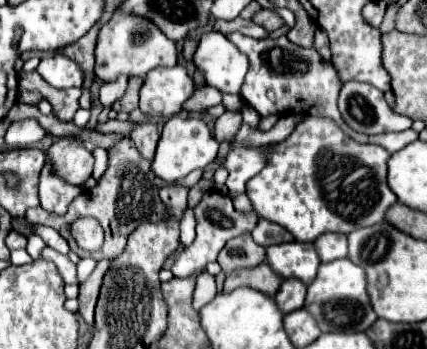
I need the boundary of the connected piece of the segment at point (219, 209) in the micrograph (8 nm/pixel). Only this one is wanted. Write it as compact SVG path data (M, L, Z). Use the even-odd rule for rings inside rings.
M207 191L203 195L201 203L193 211L195 211L195 219L197 219L197 237L195 237L193 245L183 249L179 253L179 257L175 259L175 263L171 265L171 273L175 277L189 277L193 273L199 273L209 261L217 261L217 255L225 247L225 243L245 231L251 231L259 219L255 213L249 213L249 215L237 213L229 197L225 197L221 193L213 193L213 191Z

